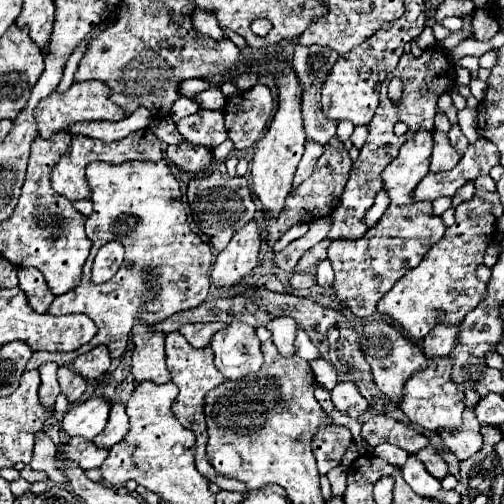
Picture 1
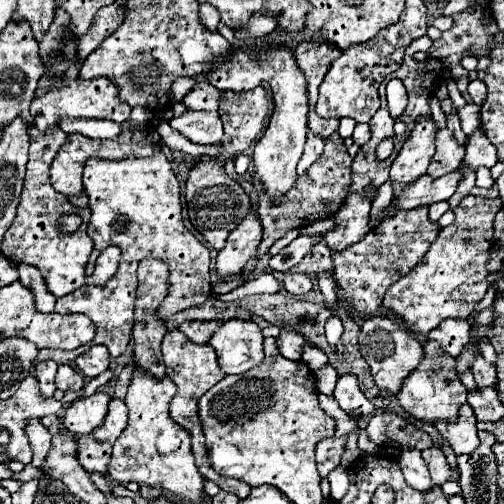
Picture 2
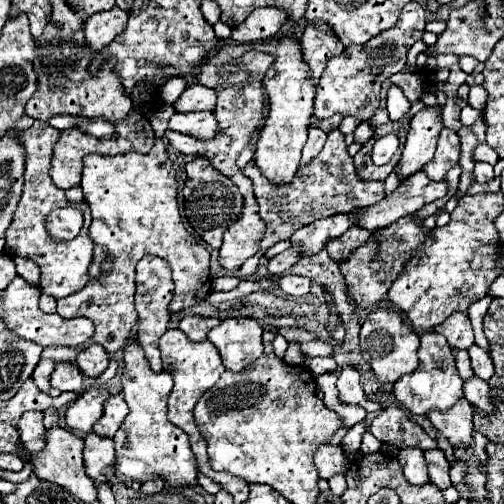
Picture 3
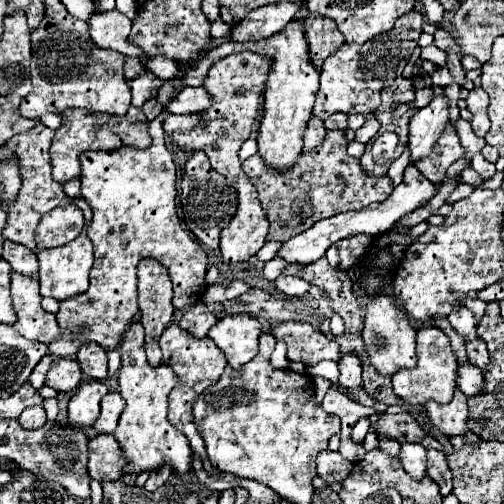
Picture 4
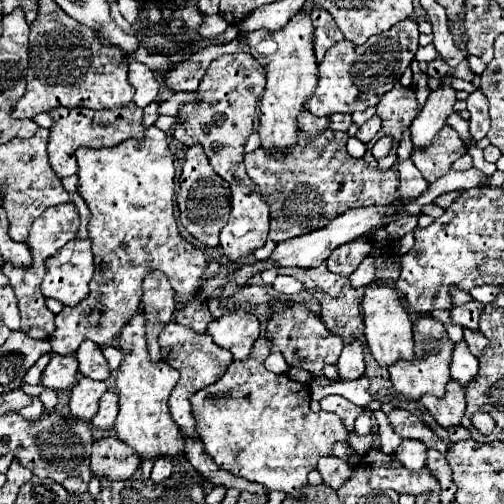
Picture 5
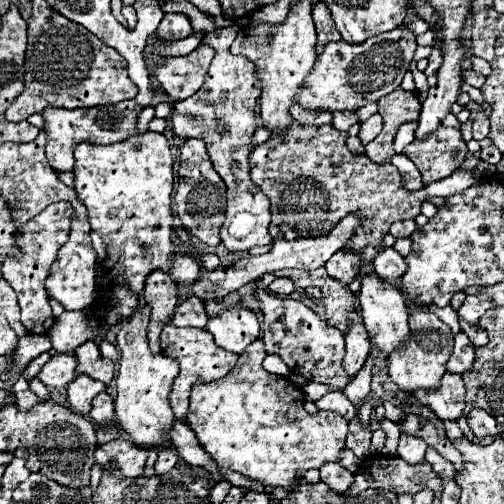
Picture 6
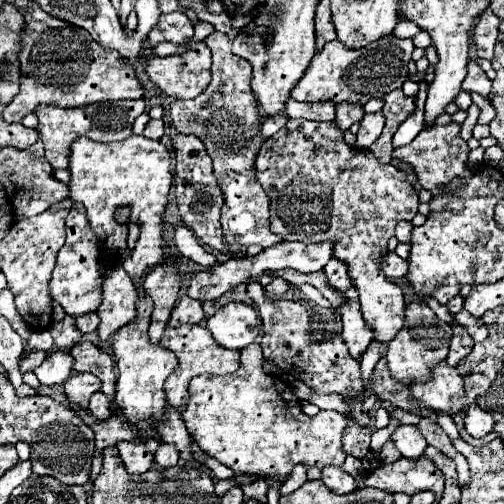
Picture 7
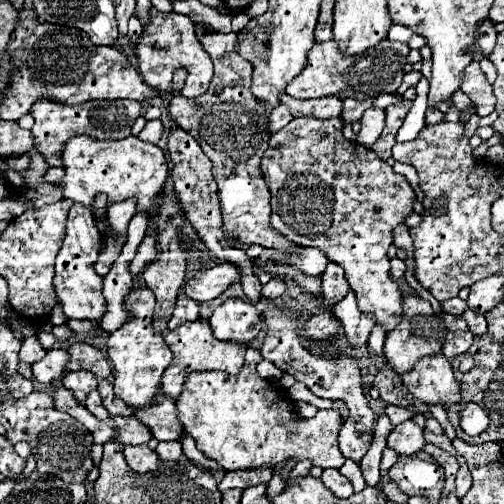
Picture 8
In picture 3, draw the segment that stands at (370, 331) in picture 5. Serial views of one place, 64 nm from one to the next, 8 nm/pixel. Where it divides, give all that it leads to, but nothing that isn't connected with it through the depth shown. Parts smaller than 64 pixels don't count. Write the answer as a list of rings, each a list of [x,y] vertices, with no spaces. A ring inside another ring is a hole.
[[[386,306],[372,310],[362,324],[360,350],[364,360],[374,370],[374,376],[382,384],[394,384],[396,380],[400,380],[400,376],[414,372],[414,368],[418,366],[418,346],[418,334],[402,320],[402,316],[396,310],[390,310]]]

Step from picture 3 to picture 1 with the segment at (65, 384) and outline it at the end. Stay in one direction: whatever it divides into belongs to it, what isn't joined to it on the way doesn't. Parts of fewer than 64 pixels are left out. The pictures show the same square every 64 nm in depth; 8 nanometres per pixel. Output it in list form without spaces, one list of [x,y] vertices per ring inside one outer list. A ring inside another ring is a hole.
[[[66,366],[58,368],[58,382],[60,382],[62,394],[68,398],[68,402],[78,402],[86,392],[86,380]]]

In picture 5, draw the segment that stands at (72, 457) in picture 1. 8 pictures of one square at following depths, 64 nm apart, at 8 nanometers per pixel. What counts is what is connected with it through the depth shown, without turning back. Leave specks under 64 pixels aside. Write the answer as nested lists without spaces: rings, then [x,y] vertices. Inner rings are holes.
[[[114,436],[94,440],[90,470],[98,478],[126,480],[140,468],[140,458]]]

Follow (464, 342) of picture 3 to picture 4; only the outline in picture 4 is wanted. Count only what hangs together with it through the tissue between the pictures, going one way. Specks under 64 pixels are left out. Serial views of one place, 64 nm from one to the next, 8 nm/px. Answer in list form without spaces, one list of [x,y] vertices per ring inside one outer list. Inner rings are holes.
[[[466,306],[452,310],[450,316],[448,316],[448,322],[466,342],[476,338],[476,320],[474,320],[472,312]]]

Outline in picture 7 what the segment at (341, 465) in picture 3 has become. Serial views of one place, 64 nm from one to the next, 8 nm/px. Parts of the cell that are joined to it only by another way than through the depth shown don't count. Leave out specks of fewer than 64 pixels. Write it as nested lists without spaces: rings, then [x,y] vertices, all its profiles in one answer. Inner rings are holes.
[[[326,466],[322,470],[322,482],[334,494],[350,494],[356,490],[356,480],[350,474],[346,474],[340,466]]]

